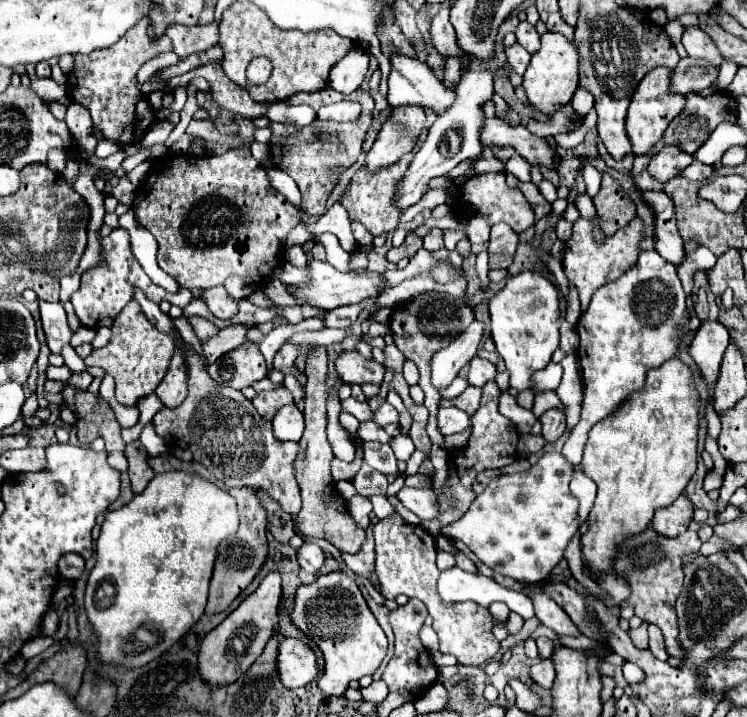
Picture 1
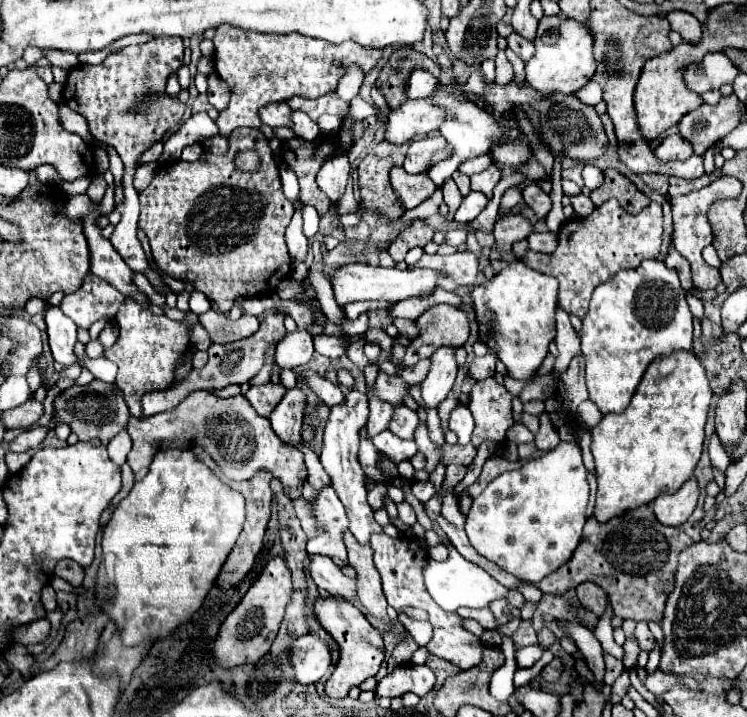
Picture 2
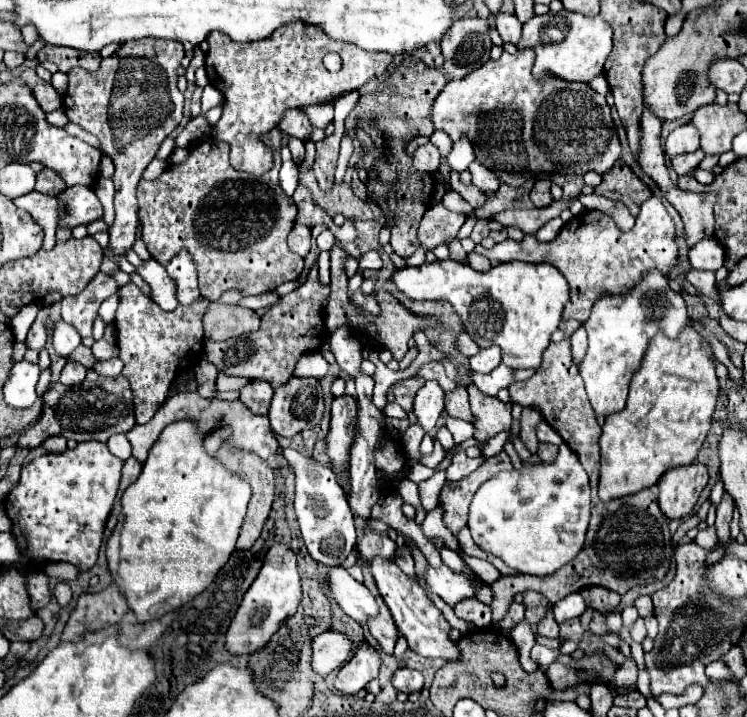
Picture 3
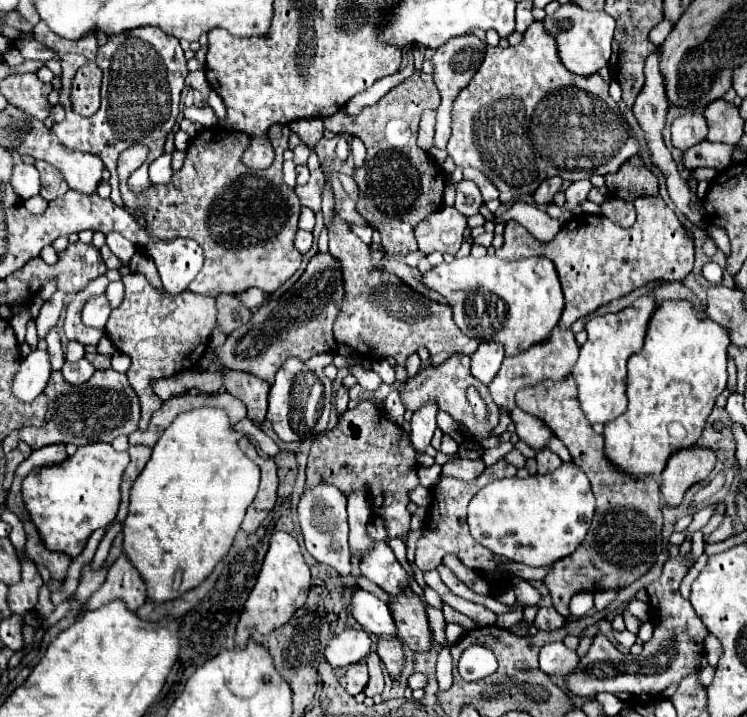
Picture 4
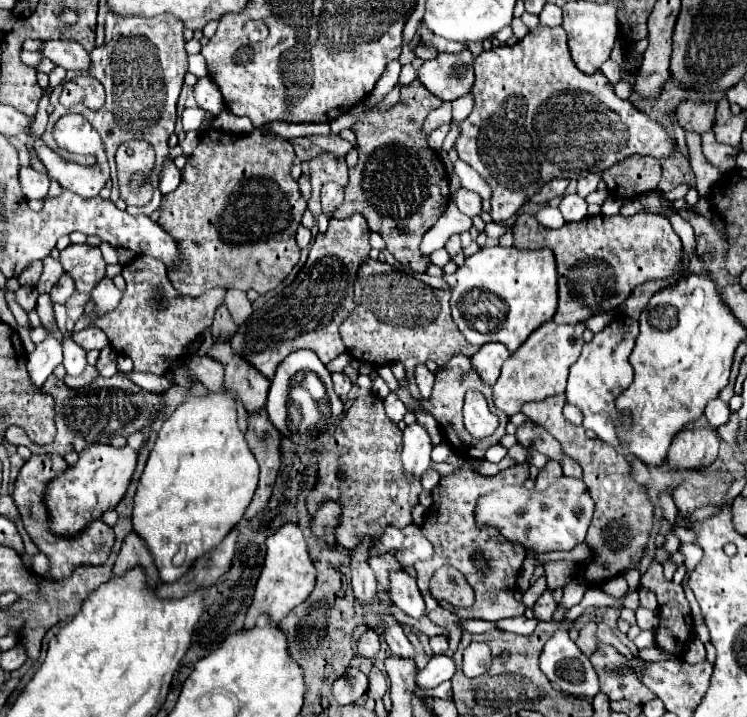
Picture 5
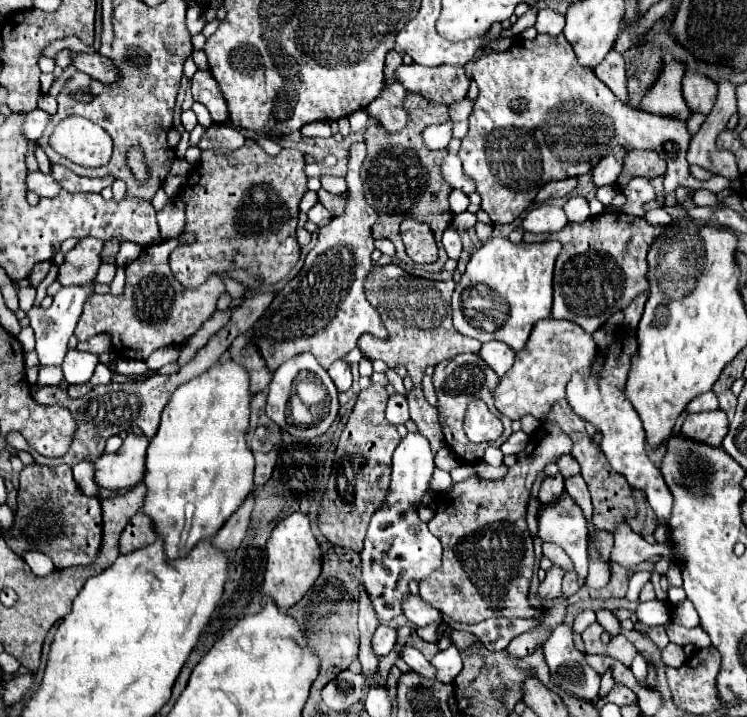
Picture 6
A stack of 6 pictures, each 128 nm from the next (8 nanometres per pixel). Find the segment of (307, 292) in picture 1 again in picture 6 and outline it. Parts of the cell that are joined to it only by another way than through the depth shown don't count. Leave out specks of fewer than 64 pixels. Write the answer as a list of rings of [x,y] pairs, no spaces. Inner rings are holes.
[[[490,238],[478,248],[452,294],[454,328],[480,342],[500,340],[514,352],[522,350],[532,326],[552,312],[552,274],[562,244],[512,244],[508,238]]]

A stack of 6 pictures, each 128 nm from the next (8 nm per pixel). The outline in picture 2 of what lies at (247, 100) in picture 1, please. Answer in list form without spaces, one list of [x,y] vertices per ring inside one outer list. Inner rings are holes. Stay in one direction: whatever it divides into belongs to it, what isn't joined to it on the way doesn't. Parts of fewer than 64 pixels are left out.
[[[216,72],[208,74],[206,80],[208,80],[208,100],[210,100],[210,104],[212,104],[218,112],[224,110],[224,108],[228,106],[230,94],[232,94],[230,86],[228,86]],[[274,102],[274,104],[266,104],[260,108],[258,116],[262,120],[262,124],[268,126],[290,126],[290,106],[286,102]]]

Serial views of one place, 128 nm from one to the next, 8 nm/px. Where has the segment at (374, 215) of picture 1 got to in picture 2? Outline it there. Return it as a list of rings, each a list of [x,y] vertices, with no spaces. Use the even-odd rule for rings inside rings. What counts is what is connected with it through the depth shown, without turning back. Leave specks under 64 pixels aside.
[[[416,136],[416,138],[412,138],[410,142],[406,142],[406,144],[402,144],[402,146],[394,146],[394,144],[388,144],[388,142],[380,142],[378,146],[374,146],[374,148],[362,158],[362,162],[358,164],[358,186],[360,186],[360,204],[358,204],[358,208],[364,208],[364,210],[368,210],[368,212],[378,212],[378,214],[382,214],[384,218],[388,218],[390,222],[398,220],[398,218],[406,212],[406,208],[402,206],[398,194],[394,192],[394,188],[392,188],[392,184],[390,184],[390,170],[392,170],[394,166],[402,166],[402,162],[404,162],[404,158],[406,158],[408,146],[410,146],[414,140],[422,140],[422,138],[424,138],[424,136]]]

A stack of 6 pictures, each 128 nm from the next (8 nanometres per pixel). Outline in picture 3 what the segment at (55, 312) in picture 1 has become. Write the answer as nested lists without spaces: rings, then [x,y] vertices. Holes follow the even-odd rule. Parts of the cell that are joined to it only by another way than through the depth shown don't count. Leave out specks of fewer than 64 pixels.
[[[56,320],[54,322],[54,336],[52,336],[52,344],[58,356],[66,358],[78,344],[80,344],[80,334],[76,332],[76,328],[72,328],[68,322],[64,320]]]

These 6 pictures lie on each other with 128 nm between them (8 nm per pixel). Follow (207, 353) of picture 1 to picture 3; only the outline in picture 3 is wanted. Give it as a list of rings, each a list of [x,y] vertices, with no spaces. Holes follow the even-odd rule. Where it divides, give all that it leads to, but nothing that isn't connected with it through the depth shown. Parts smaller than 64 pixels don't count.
[[[220,302],[208,304],[204,312],[204,336],[208,340],[230,340],[260,328],[260,316],[242,306],[228,306]]]

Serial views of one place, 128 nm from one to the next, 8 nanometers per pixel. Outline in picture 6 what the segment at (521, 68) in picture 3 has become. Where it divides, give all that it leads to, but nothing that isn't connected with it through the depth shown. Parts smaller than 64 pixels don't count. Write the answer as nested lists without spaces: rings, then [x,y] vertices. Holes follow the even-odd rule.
[[[538,34],[534,40],[516,40],[510,50],[506,52],[484,52],[472,68],[472,80],[478,84],[480,94],[474,102],[474,110],[470,116],[470,130],[462,138],[460,146],[460,160],[468,176],[476,180],[478,194],[482,196],[482,210],[492,218],[496,224],[510,224],[514,222],[534,200],[538,192],[538,154],[542,156],[542,174],[540,182],[564,180],[574,176],[574,166],[580,162],[588,162],[590,168],[596,166],[598,160],[610,154],[618,154],[620,150],[654,150],[660,158],[666,160],[668,172],[664,176],[666,188],[666,204],[672,206],[676,202],[674,190],[678,186],[690,190],[707,189],[719,193],[730,188],[731,182],[715,175],[708,181],[695,179],[686,161],[686,152],[690,144],[690,134],[682,120],[664,118],[648,112],[640,112],[622,104],[614,92],[594,74],[592,68],[584,68],[578,64],[576,54],[564,34],[548,36]]]

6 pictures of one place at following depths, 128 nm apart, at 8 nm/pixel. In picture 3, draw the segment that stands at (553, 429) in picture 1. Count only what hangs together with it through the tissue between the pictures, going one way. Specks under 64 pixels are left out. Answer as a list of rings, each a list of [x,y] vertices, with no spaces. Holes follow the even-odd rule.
[[[540,442],[538,444],[538,458],[542,460],[542,462],[552,462],[554,458],[556,458],[556,454],[558,454],[558,446],[554,446],[554,444],[548,444],[548,442]]]

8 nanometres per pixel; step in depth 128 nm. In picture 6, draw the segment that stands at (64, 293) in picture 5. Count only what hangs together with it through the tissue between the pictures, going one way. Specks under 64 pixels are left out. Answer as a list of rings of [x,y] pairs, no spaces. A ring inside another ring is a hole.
[[[82,238],[70,252],[64,254],[64,262],[58,272],[58,282],[62,286],[92,282],[102,262],[100,260],[102,244],[104,242],[98,238]]]

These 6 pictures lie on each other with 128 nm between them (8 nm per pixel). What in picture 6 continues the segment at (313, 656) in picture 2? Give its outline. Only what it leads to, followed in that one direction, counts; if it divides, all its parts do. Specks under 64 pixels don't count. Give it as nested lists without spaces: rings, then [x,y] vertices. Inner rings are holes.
[[[378,626],[372,636],[372,650],[376,656],[386,656],[396,644],[396,630],[390,626]]]

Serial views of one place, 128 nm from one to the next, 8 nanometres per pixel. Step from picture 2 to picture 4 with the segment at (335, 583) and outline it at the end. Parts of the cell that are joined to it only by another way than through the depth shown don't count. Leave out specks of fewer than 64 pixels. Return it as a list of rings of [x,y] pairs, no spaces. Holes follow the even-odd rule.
[[[352,586],[350,608],[352,608],[352,616],[366,632],[396,634],[396,626],[394,626],[390,608],[380,598],[376,598],[372,592]]]

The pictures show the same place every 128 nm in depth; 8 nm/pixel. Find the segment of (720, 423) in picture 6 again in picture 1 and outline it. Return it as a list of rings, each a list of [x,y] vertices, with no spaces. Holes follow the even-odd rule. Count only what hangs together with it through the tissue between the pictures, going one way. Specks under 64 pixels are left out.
[[[682,494],[674,504],[656,510],[650,526],[668,538],[676,538],[688,528],[690,520],[692,520],[692,502],[688,496]]]

